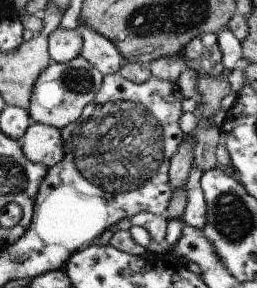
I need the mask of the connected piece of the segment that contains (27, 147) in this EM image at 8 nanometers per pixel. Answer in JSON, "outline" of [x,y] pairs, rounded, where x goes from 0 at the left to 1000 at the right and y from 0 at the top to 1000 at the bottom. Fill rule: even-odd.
{"outline":[[[128,424],[70,497],[105,556],[183,587],[249,552],[241,458],[226,444]]]}

